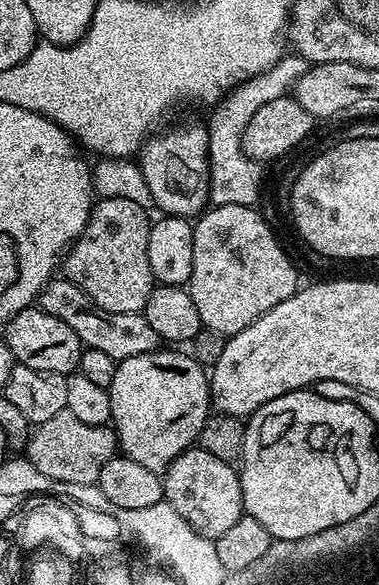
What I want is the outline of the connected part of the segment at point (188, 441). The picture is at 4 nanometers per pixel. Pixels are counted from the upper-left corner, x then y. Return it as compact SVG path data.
M160 349L118 360L109 388L111 423L118 450L145 465L145 469L160 473L182 451L196 446L201 429L213 411L208 372L191 353L182 355L179 351L182 350Z

